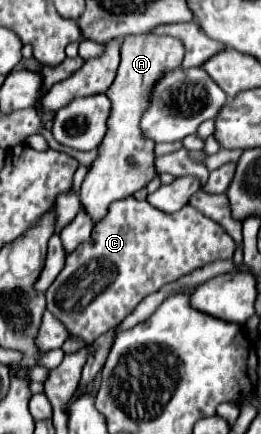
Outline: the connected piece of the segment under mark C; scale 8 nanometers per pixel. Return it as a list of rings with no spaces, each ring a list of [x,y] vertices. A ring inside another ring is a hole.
[[[129,195],[125,199],[119,199],[117,203],[111,203],[105,219],[95,223],[91,239],[81,243],[77,251],[67,255],[63,271],[45,293],[47,309],[61,323],[65,323],[73,337],[81,335],[81,339],[89,345],[105,331],[117,327],[145,295],[161,289],[171,281],[177,281],[179,277],[191,273],[197,267],[203,267],[205,263],[211,263],[215,259],[231,259],[233,253],[235,241],[225,233],[219,223],[205,217],[197,209],[185,205],[177,213],[163,213],[147,201],[137,201],[133,195]]]

